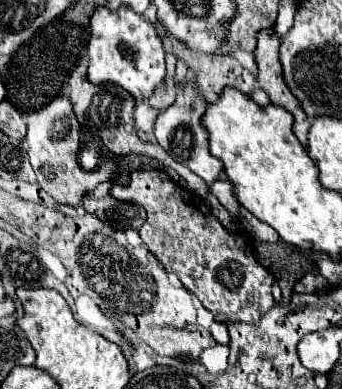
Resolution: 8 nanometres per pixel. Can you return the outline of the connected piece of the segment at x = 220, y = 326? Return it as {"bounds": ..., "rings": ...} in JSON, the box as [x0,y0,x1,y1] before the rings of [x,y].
{"bounds":[211,323,229,345],"rings":[[[213,323],[211,325],[211,335],[213,335],[213,339],[217,341],[217,343],[223,343],[223,345],[227,345],[229,343],[229,333],[227,333],[227,327],[225,327],[225,323]]]}

